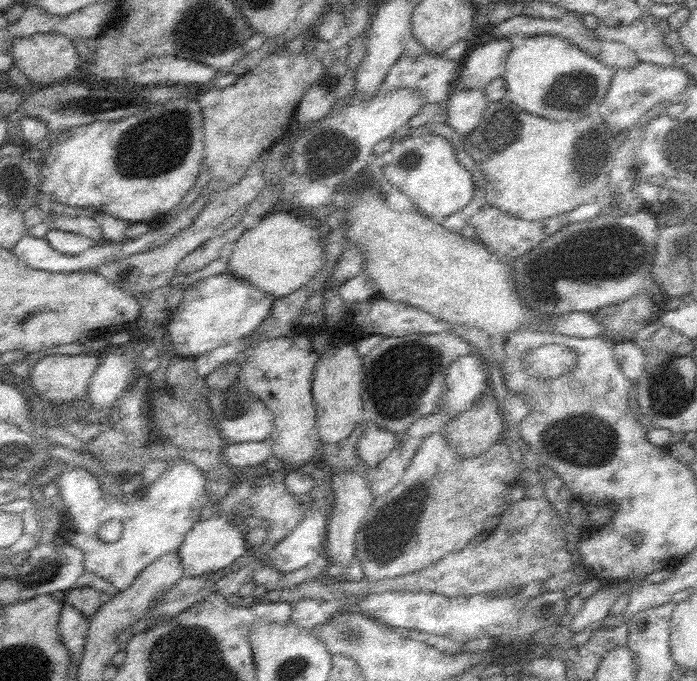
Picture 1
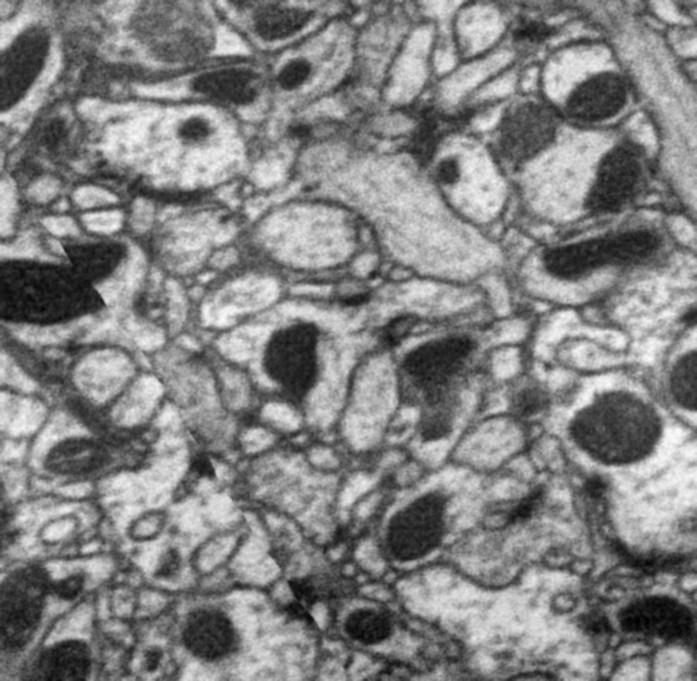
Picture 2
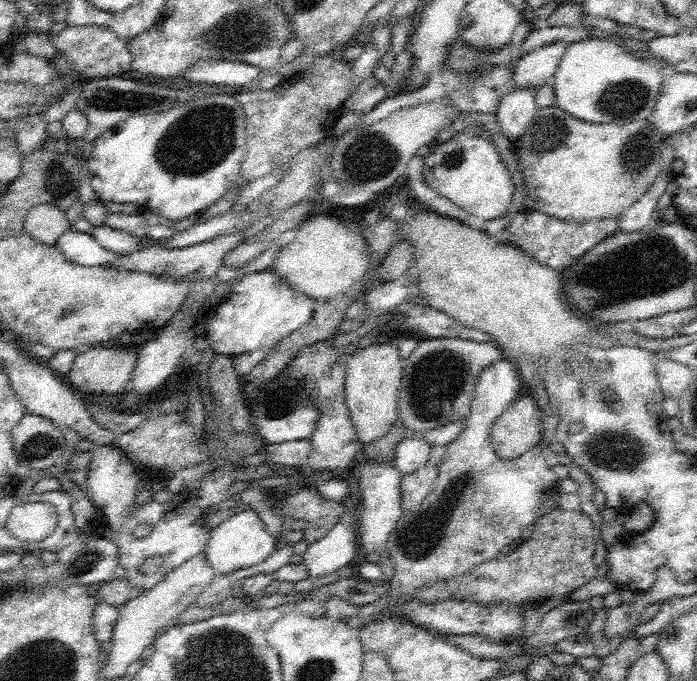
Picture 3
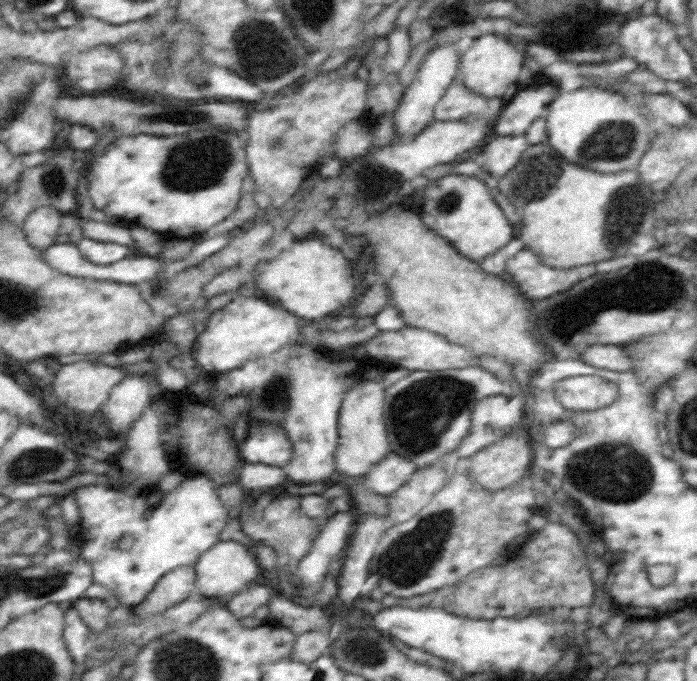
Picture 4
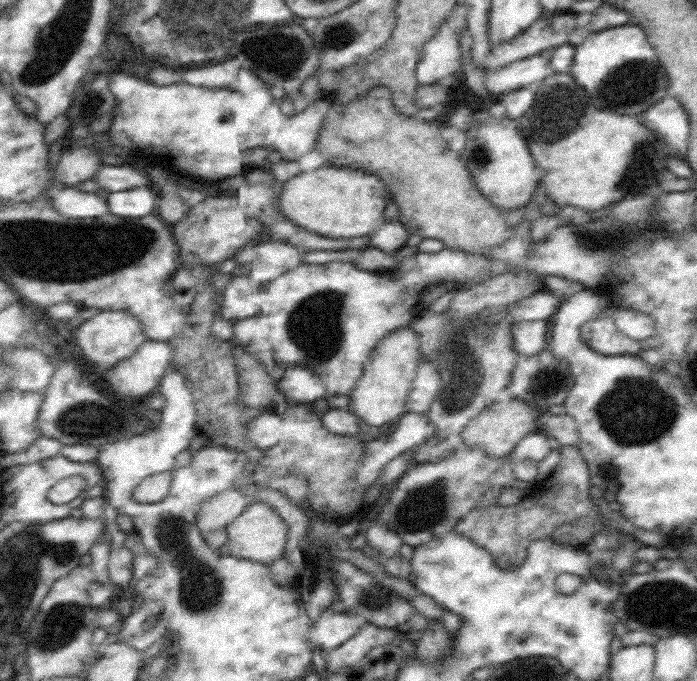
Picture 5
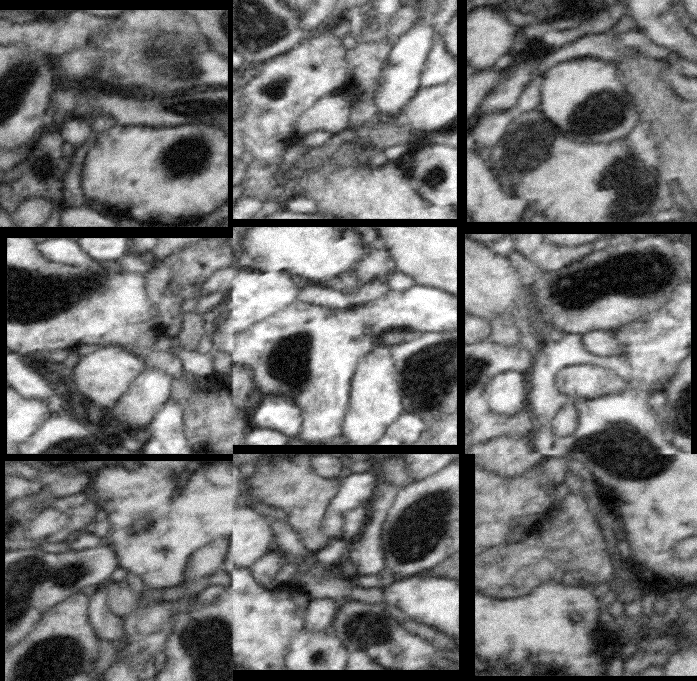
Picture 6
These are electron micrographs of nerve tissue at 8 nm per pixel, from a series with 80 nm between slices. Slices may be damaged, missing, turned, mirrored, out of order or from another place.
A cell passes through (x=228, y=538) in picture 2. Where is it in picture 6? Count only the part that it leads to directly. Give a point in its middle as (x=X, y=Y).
(x=210, y=558)

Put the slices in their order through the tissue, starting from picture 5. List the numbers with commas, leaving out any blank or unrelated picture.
5, 2, 6, 4, 1, 3

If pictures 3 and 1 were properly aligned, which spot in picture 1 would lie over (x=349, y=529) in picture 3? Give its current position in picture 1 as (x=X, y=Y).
(x=315, y=529)

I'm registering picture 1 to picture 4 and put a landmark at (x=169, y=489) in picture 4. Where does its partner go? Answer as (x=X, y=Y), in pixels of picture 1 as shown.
(x=153, y=472)

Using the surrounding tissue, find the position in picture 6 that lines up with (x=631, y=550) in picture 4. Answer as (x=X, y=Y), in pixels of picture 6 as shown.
(x=651, y=527)

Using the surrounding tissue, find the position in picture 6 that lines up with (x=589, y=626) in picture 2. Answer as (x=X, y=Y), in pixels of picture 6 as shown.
(x=602, y=640)

